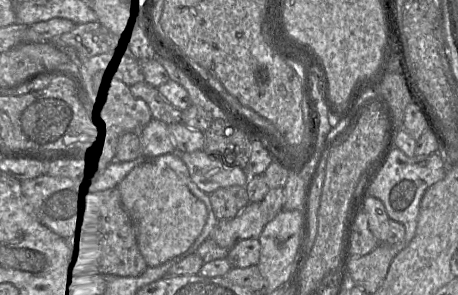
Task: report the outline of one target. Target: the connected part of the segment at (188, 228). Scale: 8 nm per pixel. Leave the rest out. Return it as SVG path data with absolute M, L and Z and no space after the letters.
M146 160L136 166L119 185L123 206L130 216L139 249L149 267L159 267L184 254L204 229L208 211L180 176L165 164Z

